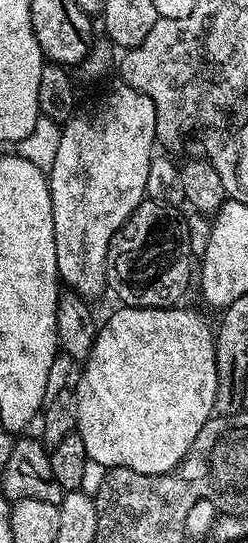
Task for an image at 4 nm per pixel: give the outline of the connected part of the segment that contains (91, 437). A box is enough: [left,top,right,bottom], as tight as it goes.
[75,305,217,474]

